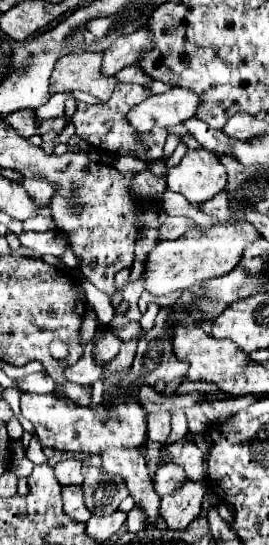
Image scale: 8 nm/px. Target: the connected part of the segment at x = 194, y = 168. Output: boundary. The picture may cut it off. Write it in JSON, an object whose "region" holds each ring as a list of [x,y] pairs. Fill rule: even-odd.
{"region":[[[193,149],[187,151],[177,167],[167,175],[167,187],[181,193],[189,203],[201,205],[223,191],[227,173],[217,155]]]}

